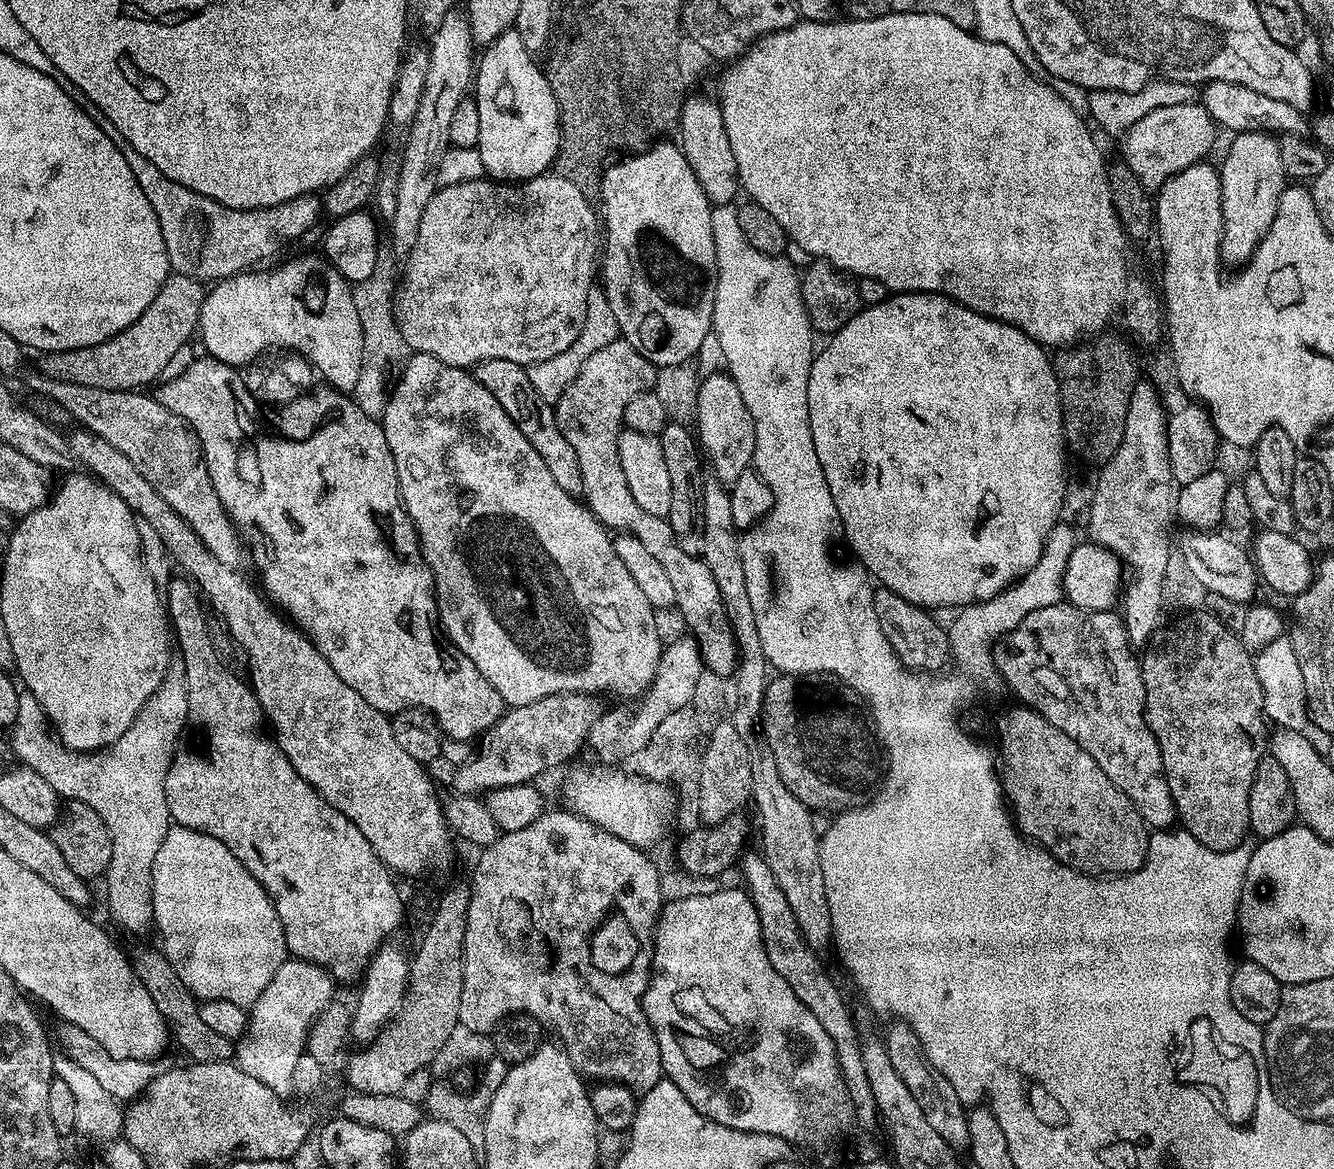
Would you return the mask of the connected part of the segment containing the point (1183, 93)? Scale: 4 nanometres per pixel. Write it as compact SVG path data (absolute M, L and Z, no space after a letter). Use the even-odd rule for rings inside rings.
M1048 76L1048 83L1060 97L1068 103L1075 112L1087 113L1096 119L1095 127L1101 128L1110 135L1119 137L1128 131L1130 126L1134 126L1134 122L1138 122L1141 118L1146 118L1146 114L1150 114L1150 110L1160 110L1162 106L1182 106L1183 104L1194 104L1198 100L1198 88L1195 84L1187 84L1181 80L1165 80L1163 78L1153 78L1142 86L1142 90L1134 90L1133 92L1101 92L1092 90L1087 92L1082 86L1078 86L1074 82L1066 82L1066 78L1058 78L1057 76Z

